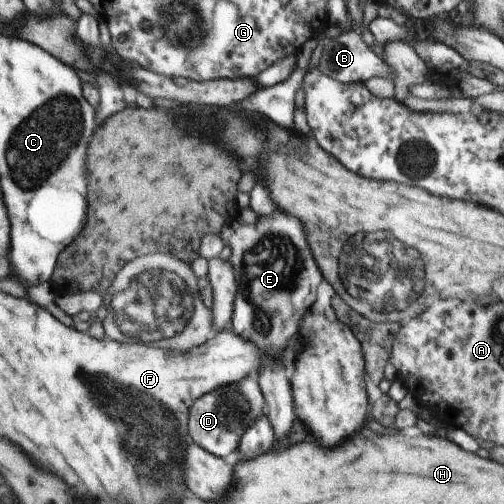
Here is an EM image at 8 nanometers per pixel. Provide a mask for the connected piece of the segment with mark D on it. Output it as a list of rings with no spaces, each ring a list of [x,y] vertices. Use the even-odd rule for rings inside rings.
[[[244,376],[240,382],[228,384],[215,391],[205,393],[189,407],[187,434],[193,443],[213,456],[225,458],[239,449],[241,435],[259,419],[265,416],[263,391],[255,376]]]

